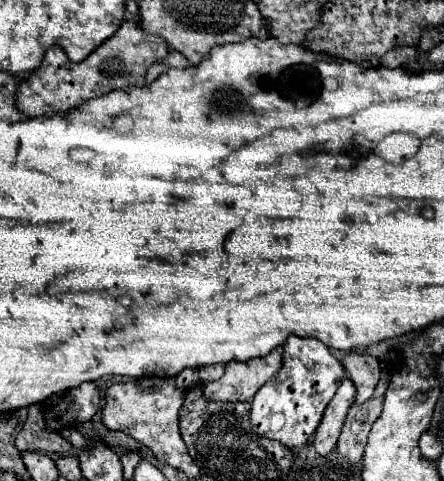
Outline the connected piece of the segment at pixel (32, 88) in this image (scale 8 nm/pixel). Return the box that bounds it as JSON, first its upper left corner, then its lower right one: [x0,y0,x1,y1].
[16,20,168,116]

